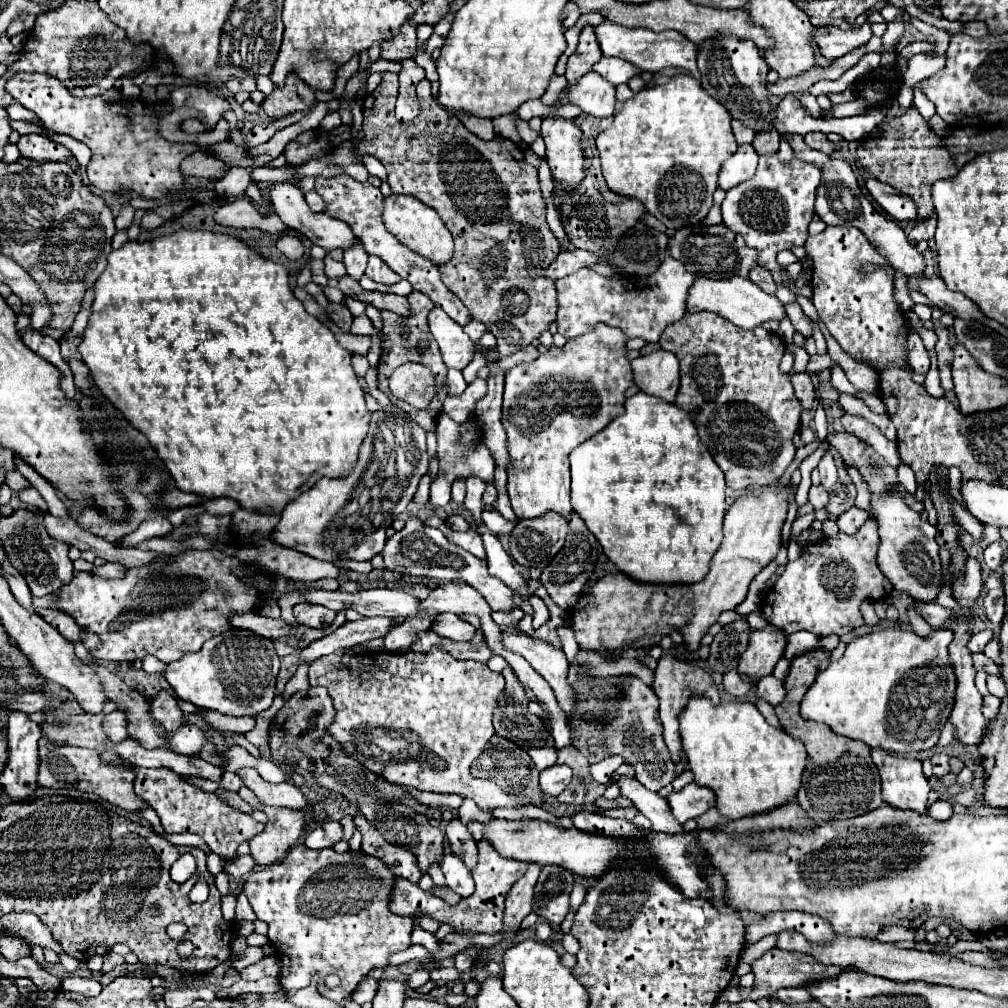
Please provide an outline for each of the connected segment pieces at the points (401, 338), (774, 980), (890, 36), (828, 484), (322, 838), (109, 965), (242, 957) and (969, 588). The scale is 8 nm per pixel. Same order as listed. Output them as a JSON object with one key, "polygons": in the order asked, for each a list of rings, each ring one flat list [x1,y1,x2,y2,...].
{"polygons":[[[416,290,408,294,408,302,410,302,410,316,400,316,390,310,380,310,380,316,382,316,382,330,380,332,384,334,384,340,382,340,382,354,380,354,380,362,378,362,378,388,382,392,388,390,390,372,404,362,420,362,420,364,428,366,434,372,438,388,446,380,448,368,440,356,438,344,428,328,428,312,434,308,434,304,426,294,416,292]],[[770,950,766,952,762,958,758,958,754,964,752,964,752,972,756,974,756,980,754,980,754,988,750,992,750,998,752,1000,758,1000,758,998,768,998,772,996,776,990,780,988,788,988,788,986,808,986,816,980,824,980,824,978,832,978,832,976,838,976,842,972,860,972,858,968,844,968,844,966,830,966,830,964,822,964,818,960,814,960,810,954,800,954,800,952,784,952,784,950]],[[899,13,895,21,888,23,887,30,882,36,883,46,886,51,893,51,895,41,904,34,905,22,903,19,903,13]],[[826,452,818,464,818,470,820,470,820,480,822,480,822,486,826,490,832,490,834,484,838,482,838,474,836,474,836,464,834,464,834,458,830,452]],[[326,822,322,826,318,826,316,830,312,830,304,844,312,850,322,850,322,848,328,848,328,846,334,846,336,842,340,842,344,838,344,830,342,830,342,824,340,822]],[[109,952,104,957,104,962,102,966,102,972,106,973,111,971,113,968,115,968,117,965,120,965,125,962,125,958,119,954,116,954,114,952]],[[250,946,246,952,242,952,242,954,232,954,230,958,232,958,232,966,236,968,236,970,242,970,242,968,246,968,246,966,250,966,250,964,256,964,256,962,260,962,262,958,266,958,268,954,262,950,262,948,256,948,256,946]],[[968,558,966,560,966,568,964,568,964,578,956,578,954,580,954,592,952,596,968,610,972,612,972,606,976,602,976,598,982,594,982,572,980,572,980,564,976,558]]]}

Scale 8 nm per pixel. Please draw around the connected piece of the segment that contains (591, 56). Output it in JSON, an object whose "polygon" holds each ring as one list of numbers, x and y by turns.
{"polygon":[[586,24,580,32,580,44,576,48,576,52,568,58,566,62,566,78,568,82,576,82,584,72,590,72,592,66,602,58,602,50,600,44,596,40,594,34,594,26]]}

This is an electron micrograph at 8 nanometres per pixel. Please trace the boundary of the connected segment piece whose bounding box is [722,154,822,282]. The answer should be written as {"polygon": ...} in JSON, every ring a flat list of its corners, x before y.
{"polygon":[[762,154,756,174,726,192,722,202,722,224,758,250,758,264,774,272,776,282,782,282,776,254,792,246,802,246,808,238,808,224,814,218,814,200,820,180,822,168,800,160,796,154,788,164,782,162,778,154]]}

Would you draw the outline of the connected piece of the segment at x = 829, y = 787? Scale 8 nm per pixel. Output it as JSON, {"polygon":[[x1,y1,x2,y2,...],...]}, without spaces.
{"polygon":[[814,648,810,652,804,652,796,656,790,662,788,676,784,680,786,688,786,698,776,706,776,716,780,718,782,728,790,734,796,736,798,740,804,742,806,752,808,752,808,764,802,774,802,786,796,792,796,798,800,806,808,812,810,818,824,822,824,820,842,820,842,818,854,818,864,812,870,812,878,806,882,806,882,794,880,794,880,774,876,764,872,762,870,756,870,746,852,740,846,736,838,736,832,732,828,724,822,722,812,722,804,720,800,716,800,702,806,690,812,686,818,666,830,660,830,652,822,648]]}

